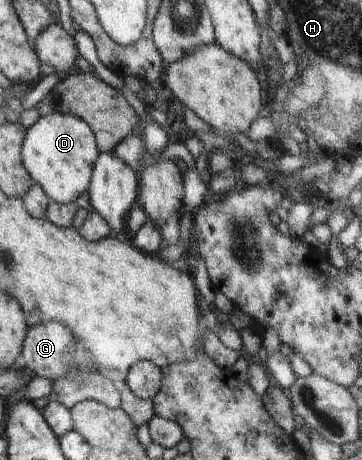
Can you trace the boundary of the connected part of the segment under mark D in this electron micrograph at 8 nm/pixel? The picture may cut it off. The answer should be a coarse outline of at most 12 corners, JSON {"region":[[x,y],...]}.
{"region":[[53,113],[26,130],[22,161],[61,204],[88,191],[90,126]]}

